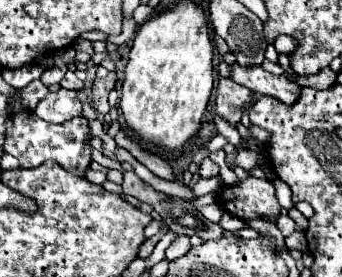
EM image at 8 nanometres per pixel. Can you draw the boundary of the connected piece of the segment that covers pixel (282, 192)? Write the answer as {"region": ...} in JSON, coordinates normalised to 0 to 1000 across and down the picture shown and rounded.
{"region":[[[801,646],[795,653],[801,661],[801,675],[807,675],[807,718],[813,718],[813,733],[819,733],[819,747],[830,747],[830,755],[854,755],[854,718],[848,718],[848,675],[830,661],[830,653],[819,653],[819,646]]]}

